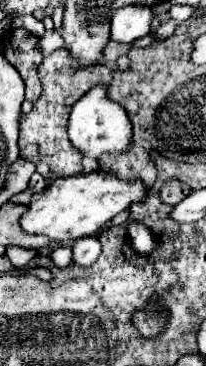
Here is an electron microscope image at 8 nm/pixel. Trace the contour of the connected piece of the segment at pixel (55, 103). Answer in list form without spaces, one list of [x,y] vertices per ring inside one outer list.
[[[60,48],[50,56],[43,58],[38,65],[38,76],[42,80],[44,92],[36,100],[36,108],[32,108],[28,114],[20,120],[20,156],[30,162],[46,162],[50,166],[50,174],[56,178],[76,176],[82,174],[82,154],[72,148],[68,136],[66,136],[66,124],[72,104],[78,100],[78,96],[86,94],[94,86],[110,86],[114,70],[106,64],[92,64],[82,66],[76,70],[74,60],[70,53]]]

